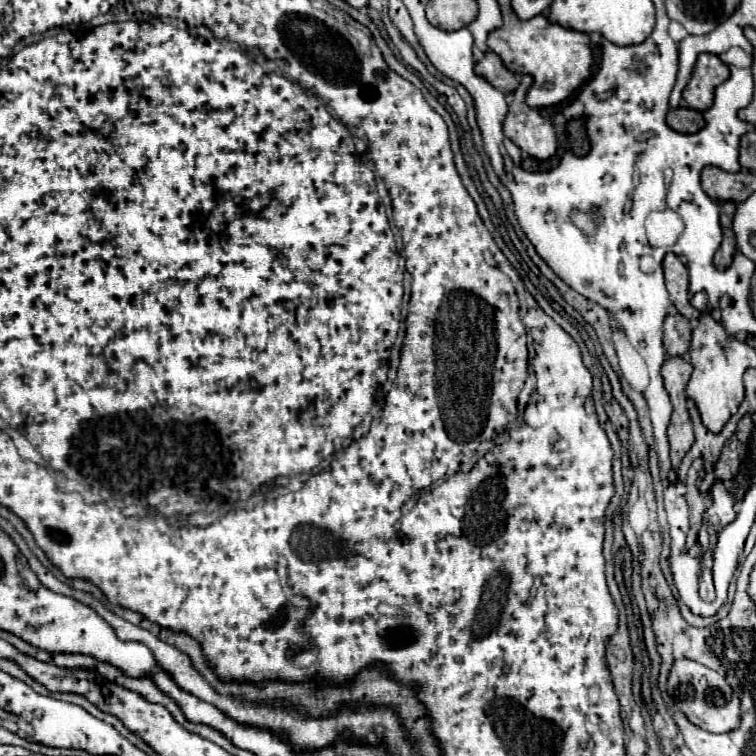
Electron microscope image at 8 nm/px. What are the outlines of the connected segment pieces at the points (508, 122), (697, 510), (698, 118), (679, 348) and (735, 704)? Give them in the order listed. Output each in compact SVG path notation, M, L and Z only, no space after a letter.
M523 75L513 93L507 119L503 123L505 135L535 159L549 159L557 151L557 137L553 125L535 109L525 105L525 95L533 83L531 75Z
M702 458L695 460L689 469L685 482L687 488L685 497L687 497L689 509L691 509L691 529L687 533L687 545L685 545L685 549L691 549L691 545L697 541L697 533L699 533L699 527L701 527L703 513L705 513L705 509L712 503L710 494L700 493L699 489L697 489L698 473L703 469L703 466L704 460Z
M679 107L671 109L667 115L667 125L679 133L697 133L699 129L705 127L705 119L699 111L689 109L689 107Z
M667 315L663 323L663 345L669 355L685 355L691 343L691 323L683 315Z
M677 659L669 675L667 691L675 699L677 709L681 709L687 715L687 719L695 723L697 727L703 727L711 733L727 733L727 731L737 729L741 723L739 697L733 695L733 689L725 677L721 677L717 671L701 663L695 663L691 659Z

